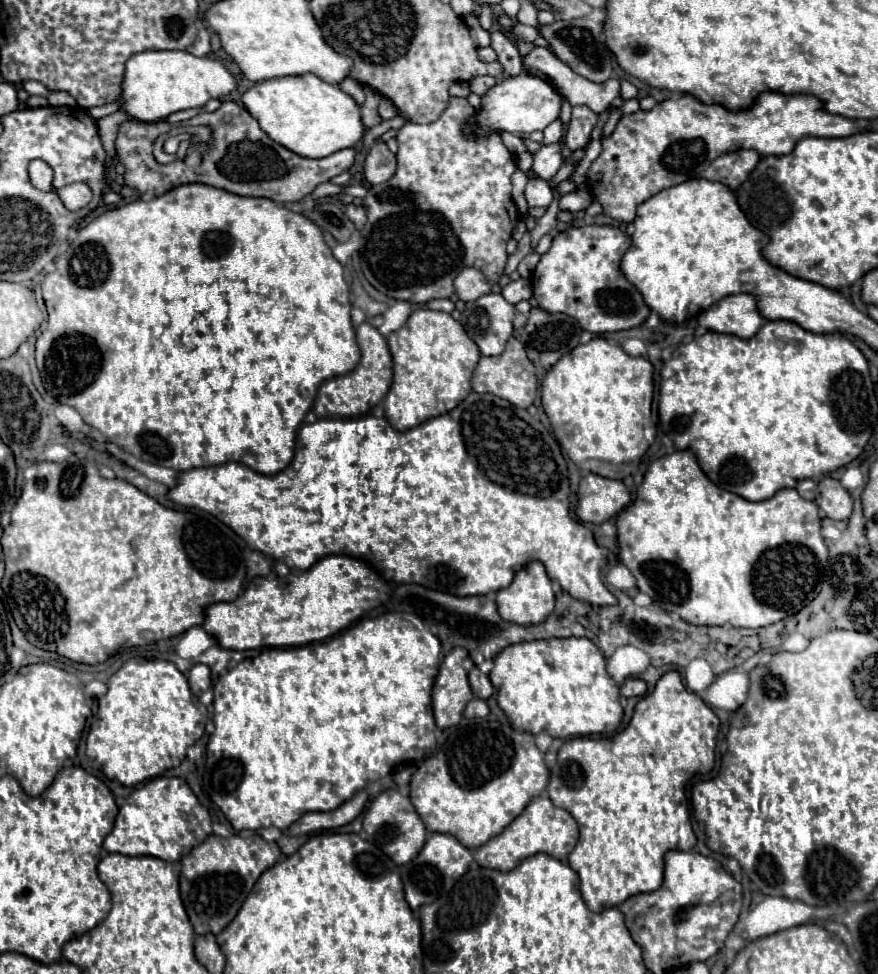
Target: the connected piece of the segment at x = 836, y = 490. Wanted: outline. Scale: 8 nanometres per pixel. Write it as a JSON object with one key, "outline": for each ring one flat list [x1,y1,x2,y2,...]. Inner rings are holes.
{"outline":[[824,477,818,483,816,505,822,509,822,513,828,519,834,519,834,521,848,519,852,515,852,497,850,497,850,493,840,485,838,479,832,479,832,477]]}

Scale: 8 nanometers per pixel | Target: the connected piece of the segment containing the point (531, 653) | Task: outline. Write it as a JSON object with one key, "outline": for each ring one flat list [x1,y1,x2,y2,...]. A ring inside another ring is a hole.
{"outline":[[584,637,568,639,540,639,508,645,494,659,490,681,498,693,498,705,512,721,514,729,532,735,546,731,552,737,580,737,580,735,612,735,622,723,624,709,620,705,618,685,608,677,606,659,602,651]]}

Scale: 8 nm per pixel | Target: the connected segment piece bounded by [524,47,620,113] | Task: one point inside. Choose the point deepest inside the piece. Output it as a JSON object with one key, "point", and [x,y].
{"point":[541,62]}

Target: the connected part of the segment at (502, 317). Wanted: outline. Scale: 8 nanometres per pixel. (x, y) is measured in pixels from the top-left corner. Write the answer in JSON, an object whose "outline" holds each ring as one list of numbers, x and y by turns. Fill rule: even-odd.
{"outline":[[490,293,466,303,460,323,482,355,500,355,506,341,512,337,514,315,514,305,510,305,502,295]]}

